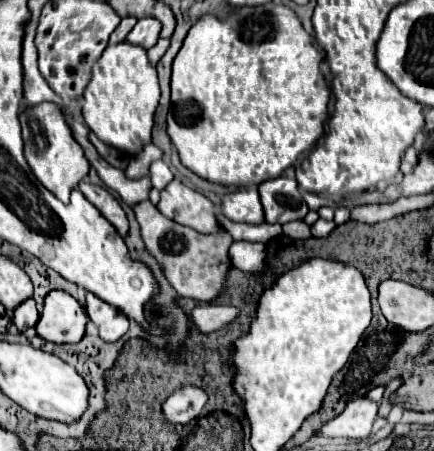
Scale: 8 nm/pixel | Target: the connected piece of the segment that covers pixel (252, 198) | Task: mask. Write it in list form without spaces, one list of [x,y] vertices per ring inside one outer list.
[[[244,187],[222,197],[222,213],[232,221],[260,225],[264,223],[264,211],[256,187]]]

